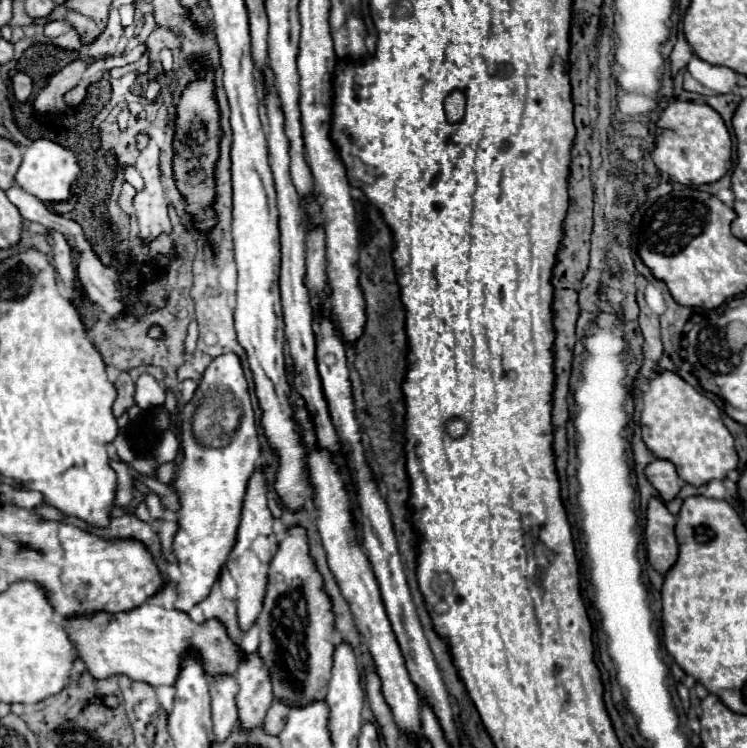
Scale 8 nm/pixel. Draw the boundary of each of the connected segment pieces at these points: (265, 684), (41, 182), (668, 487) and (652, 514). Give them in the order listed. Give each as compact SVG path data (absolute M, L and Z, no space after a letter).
M253 653L243 657L243 663L233 677L239 685L239 691L235 695L239 725L241 729L251 731L263 723L265 713L275 699L271 691L269 671L261 657Z
M39 139L25 147L21 167L15 173L15 185L21 187L23 191L35 195L41 201L61 203L71 197L71 185L79 177L79 173L81 173L81 167L77 165L75 153L71 149L65 149L47 139Z
M653 459L645 467L645 477L657 489L663 501L671 501L679 493L683 483L675 471L675 465L671 465L671 461L667 459Z
M657 497L649 499L645 543L647 559L655 571L665 575L677 561L677 539L675 539L675 515L669 513L665 503Z

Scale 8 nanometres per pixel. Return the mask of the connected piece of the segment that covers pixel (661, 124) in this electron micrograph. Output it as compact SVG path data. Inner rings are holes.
M673 101L665 107L655 129L655 147L651 149L655 167L683 185L703 185L721 179L731 165L731 137L715 109L705 103Z

